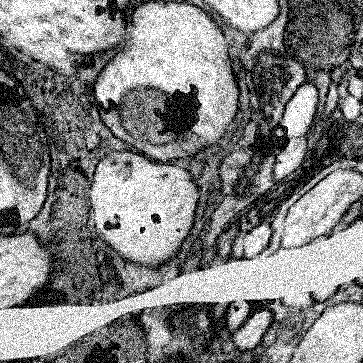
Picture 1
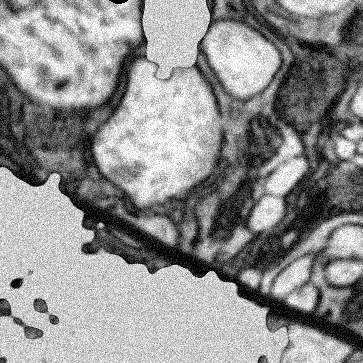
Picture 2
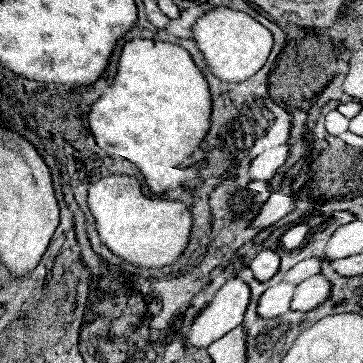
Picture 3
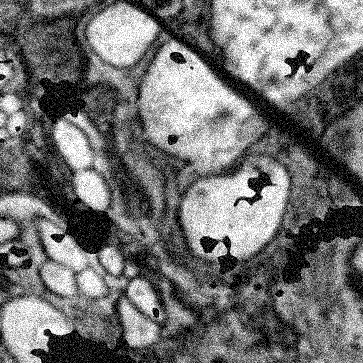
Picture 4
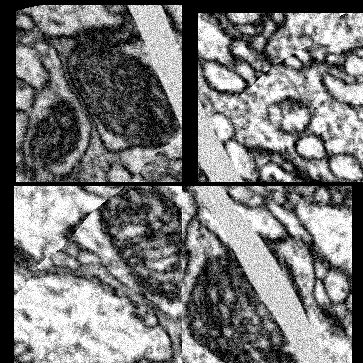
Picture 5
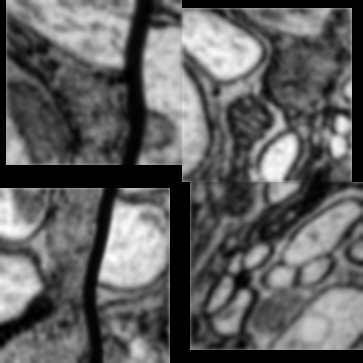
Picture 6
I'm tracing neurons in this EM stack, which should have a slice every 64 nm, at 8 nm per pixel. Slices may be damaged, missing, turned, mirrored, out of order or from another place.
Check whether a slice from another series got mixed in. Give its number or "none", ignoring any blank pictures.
5

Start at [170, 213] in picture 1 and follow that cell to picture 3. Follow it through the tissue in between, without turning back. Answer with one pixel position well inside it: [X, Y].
[150, 233]

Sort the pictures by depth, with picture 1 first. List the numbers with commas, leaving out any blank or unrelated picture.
1, 6, 4, 2, 3

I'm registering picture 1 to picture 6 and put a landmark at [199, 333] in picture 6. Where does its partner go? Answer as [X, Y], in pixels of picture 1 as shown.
[208, 346]

